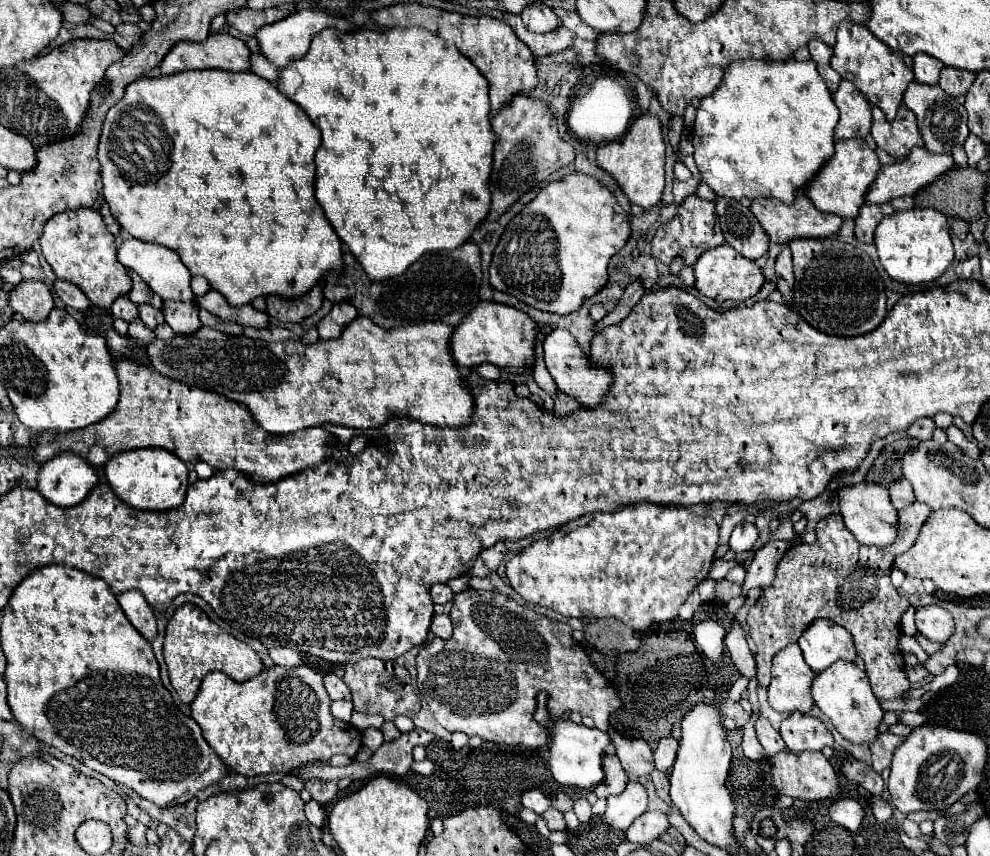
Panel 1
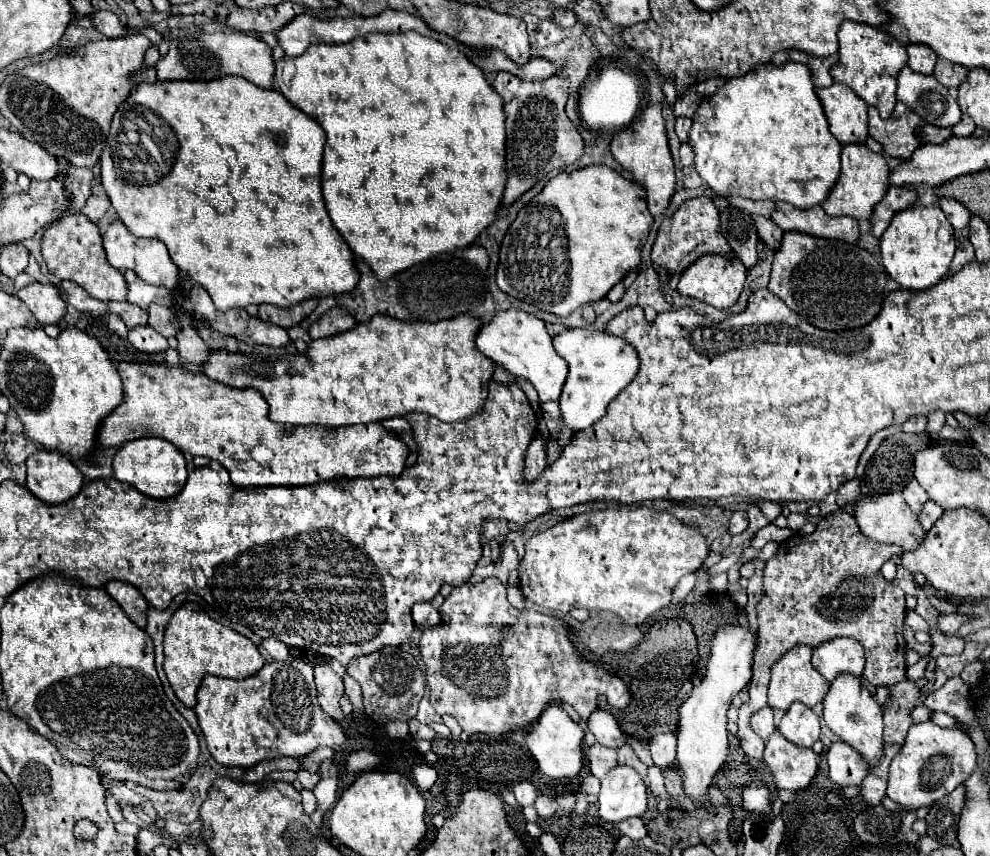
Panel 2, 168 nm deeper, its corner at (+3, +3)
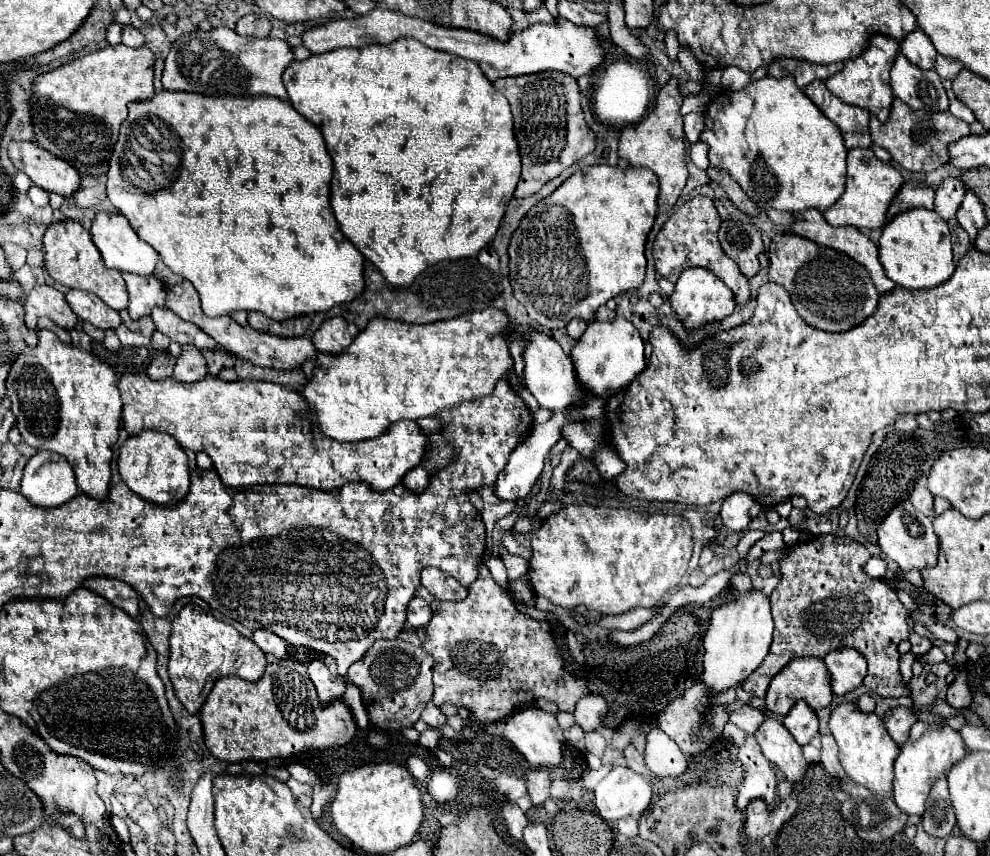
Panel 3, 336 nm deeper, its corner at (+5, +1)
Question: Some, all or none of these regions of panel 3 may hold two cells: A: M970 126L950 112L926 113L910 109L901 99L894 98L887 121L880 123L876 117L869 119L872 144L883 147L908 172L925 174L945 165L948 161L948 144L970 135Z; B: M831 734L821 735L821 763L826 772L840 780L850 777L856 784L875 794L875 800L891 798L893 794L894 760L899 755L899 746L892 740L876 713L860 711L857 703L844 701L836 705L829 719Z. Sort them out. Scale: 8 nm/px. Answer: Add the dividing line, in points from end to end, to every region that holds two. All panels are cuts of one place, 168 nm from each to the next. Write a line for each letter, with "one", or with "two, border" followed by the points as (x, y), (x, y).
A: one
B: two, border (831, 733), (837, 745), (839, 762), (845, 775)

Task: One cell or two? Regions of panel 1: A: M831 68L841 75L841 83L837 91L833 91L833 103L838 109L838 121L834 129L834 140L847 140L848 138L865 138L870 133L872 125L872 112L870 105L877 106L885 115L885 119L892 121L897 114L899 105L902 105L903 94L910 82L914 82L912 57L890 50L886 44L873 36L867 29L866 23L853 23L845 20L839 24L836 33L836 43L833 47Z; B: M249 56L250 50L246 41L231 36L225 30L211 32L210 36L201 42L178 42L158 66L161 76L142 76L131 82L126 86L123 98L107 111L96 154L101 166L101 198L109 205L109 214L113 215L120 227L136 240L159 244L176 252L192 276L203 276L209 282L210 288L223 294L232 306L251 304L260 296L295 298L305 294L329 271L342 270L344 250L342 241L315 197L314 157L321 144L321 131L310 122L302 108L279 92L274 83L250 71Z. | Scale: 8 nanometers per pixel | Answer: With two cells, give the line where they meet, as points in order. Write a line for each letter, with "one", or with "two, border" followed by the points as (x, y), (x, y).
A: two, border (842, 79), (847, 79), (870, 104)
B: two, border (249, 71), (204, 68), (188, 69), (162, 75)

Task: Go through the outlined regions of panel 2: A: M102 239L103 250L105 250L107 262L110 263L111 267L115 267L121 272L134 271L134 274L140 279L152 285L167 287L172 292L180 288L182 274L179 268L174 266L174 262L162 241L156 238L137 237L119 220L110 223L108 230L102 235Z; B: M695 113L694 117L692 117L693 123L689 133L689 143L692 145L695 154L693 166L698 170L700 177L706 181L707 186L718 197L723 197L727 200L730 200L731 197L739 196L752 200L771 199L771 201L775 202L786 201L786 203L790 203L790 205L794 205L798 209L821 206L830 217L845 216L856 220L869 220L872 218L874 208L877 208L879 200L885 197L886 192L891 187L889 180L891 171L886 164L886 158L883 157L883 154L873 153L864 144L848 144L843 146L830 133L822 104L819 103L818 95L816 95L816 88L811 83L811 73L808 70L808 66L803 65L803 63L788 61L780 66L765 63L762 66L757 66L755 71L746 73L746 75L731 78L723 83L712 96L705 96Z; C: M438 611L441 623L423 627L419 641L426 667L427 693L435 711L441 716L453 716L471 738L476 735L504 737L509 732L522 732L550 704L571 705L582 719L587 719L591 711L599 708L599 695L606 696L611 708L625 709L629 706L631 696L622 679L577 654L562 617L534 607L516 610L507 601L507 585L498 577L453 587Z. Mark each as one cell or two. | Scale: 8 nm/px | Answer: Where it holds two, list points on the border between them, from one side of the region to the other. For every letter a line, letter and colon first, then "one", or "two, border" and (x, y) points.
A: one
B: two, border (843, 146), (840, 150), (839, 177), (821, 205)
C: one

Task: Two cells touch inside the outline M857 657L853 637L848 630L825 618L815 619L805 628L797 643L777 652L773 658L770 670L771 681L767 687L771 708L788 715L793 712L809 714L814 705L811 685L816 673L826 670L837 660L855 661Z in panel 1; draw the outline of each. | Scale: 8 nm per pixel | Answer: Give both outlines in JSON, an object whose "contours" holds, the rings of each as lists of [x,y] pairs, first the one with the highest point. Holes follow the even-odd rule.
{"contours":[[[[818,618],[811,622],[796,644],[801,648],[805,663],[815,673],[826,670],[837,660],[855,661],[858,657],[854,648],[853,637],[849,631],[840,624],[835,624],[835,622],[825,618]]],[[[793,643],[784,650],[777,652],[773,658],[770,673],[771,681],[769,687],[767,687],[767,694],[771,708],[788,715],[793,712],[809,714],[814,705],[813,697],[811,697],[811,685],[816,673],[805,663],[799,645]]]]}

